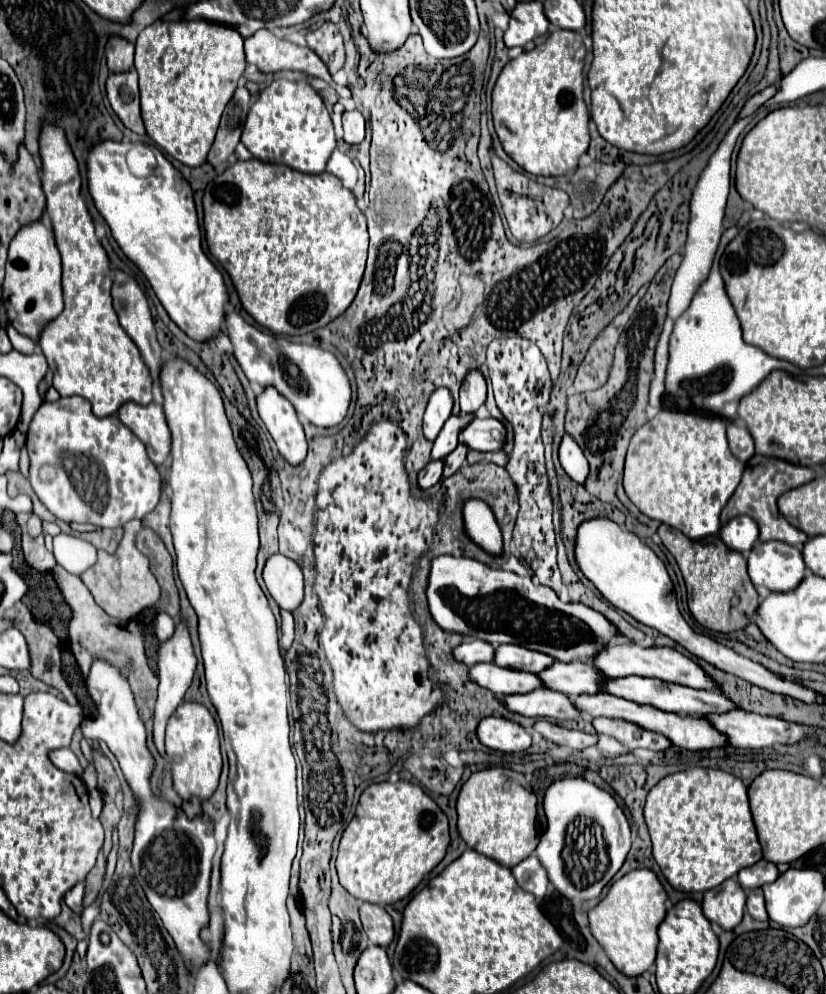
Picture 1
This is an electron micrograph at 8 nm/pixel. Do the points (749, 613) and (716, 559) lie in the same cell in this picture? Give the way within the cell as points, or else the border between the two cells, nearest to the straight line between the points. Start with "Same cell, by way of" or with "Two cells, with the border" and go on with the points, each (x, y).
Same cell, by way of (745, 601)

